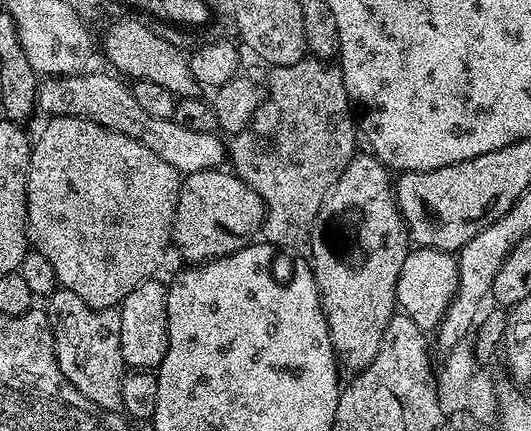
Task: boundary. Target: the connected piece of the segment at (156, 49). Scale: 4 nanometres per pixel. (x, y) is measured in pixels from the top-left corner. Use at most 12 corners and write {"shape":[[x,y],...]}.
{"shape":[[140,21],[114,22],[104,57],[125,78],[177,98],[198,86],[166,38]]}

